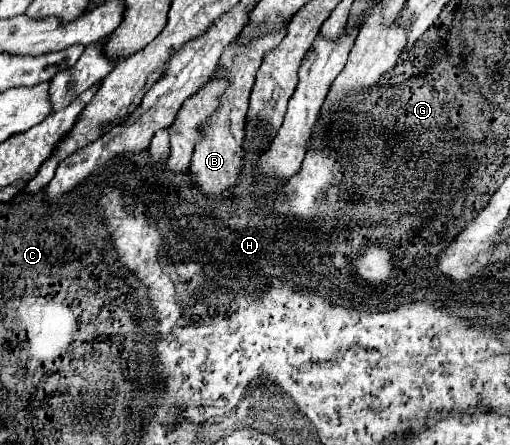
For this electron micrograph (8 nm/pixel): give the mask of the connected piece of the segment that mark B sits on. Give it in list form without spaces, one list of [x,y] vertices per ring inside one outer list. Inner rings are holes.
[[[281,27],[279,31],[271,31],[263,37],[249,39],[247,43],[243,43],[243,41],[239,41],[239,37],[235,37],[227,45],[227,51],[223,51],[217,69],[221,67],[227,73],[229,87],[221,95],[217,111],[205,123],[199,125],[201,139],[197,141],[193,157],[191,157],[191,175],[205,193],[221,195],[225,189],[235,185],[235,181],[241,173],[241,163],[243,163],[243,149],[241,149],[243,127],[245,127],[245,113],[249,107],[249,93],[251,93],[253,81],[255,81],[255,71],[259,69],[263,55],[267,51],[271,51],[273,47],[277,47],[283,41],[285,33],[287,33],[287,27]]]

